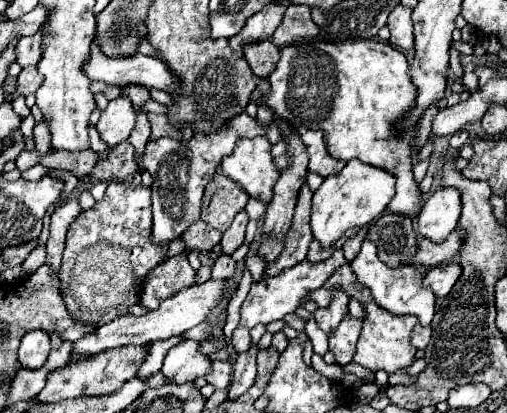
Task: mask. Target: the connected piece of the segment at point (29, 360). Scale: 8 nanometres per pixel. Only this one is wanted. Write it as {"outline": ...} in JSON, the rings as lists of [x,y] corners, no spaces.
{"outline":[[[31,330],[23,336],[19,346],[19,362],[23,368],[37,370],[45,364],[49,354],[49,334],[43,330]]]}

